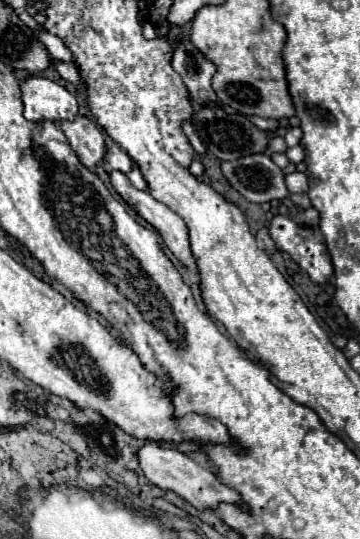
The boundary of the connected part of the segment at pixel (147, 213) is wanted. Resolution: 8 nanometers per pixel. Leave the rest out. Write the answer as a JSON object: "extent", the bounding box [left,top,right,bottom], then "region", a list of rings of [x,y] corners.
{"extent":[110,172,198,272],"region":[[[110,172],[110,182],[112,182],[114,190],[124,198],[124,202],[128,206],[132,206],[148,224],[152,224],[160,232],[160,236],[162,236],[164,244],[170,248],[170,252],[188,270],[198,272],[196,260],[194,260],[192,250],[190,250],[186,222],[176,212],[172,212],[168,206],[154,200],[148,192],[134,188],[132,182],[126,178],[126,174]]]}

